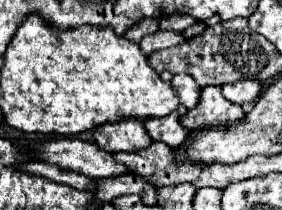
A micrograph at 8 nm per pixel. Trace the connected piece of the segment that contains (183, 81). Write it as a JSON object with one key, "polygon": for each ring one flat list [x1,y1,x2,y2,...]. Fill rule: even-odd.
{"polygon":[[180,73,180,75,174,75,172,79,172,87,176,89,178,97,180,97,180,103,188,109,196,107,198,99,200,99,200,91,202,87,188,75,188,73]]}

